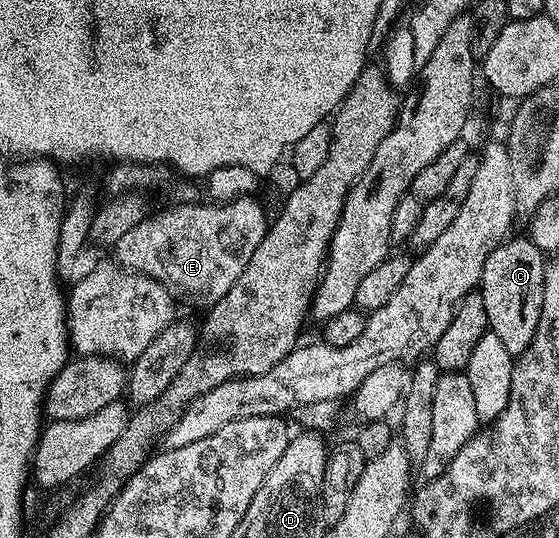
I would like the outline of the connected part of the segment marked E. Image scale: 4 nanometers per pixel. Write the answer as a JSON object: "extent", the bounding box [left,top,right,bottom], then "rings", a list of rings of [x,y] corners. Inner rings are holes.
{"extent":[114,196,269,308],"rings":[[[241,196],[225,203],[196,202],[192,204],[172,205],[171,209],[153,217],[144,217],[121,239],[114,244],[114,259],[134,273],[145,274],[163,284],[174,299],[187,300],[203,305],[203,308],[213,306],[223,298],[234,286],[255,249],[262,243],[263,236],[269,227],[269,216],[266,216],[262,206],[253,196]]]}

